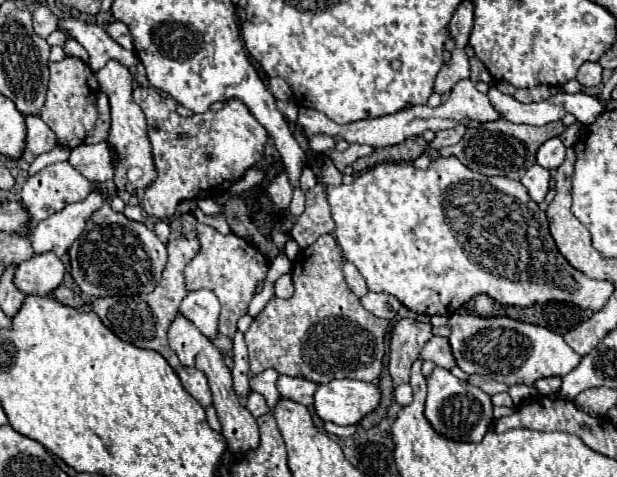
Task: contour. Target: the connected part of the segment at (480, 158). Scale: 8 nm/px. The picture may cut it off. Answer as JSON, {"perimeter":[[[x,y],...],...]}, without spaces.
{"perimeter":[[[494,120],[494,122],[486,122],[480,124],[480,128],[472,128],[464,134],[464,138],[448,148],[440,148],[436,154],[438,156],[456,156],[466,168],[470,168],[472,172],[484,174],[484,176],[506,176],[512,180],[520,180],[526,170],[536,164],[536,150],[554,136],[560,136],[564,132],[564,124],[562,122],[550,122],[546,126],[526,126],[526,124],[512,124],[508,120]]]}

